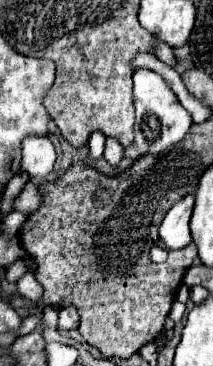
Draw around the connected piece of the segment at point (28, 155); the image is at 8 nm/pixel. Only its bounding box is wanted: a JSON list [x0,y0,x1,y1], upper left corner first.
[22,136,56,178]

